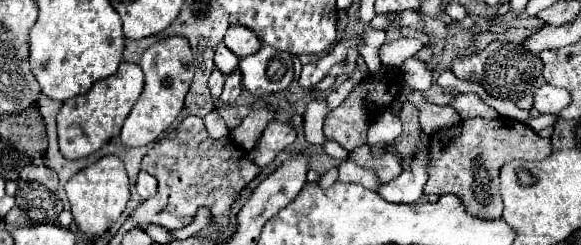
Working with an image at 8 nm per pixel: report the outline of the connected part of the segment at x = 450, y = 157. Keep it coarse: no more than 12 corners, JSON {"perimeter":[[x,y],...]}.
{"perimeter":[[511,118],[463,120],[431,138],[425,194],[455,192],[501,218],[499,170],[543,160],[541,138]]}

